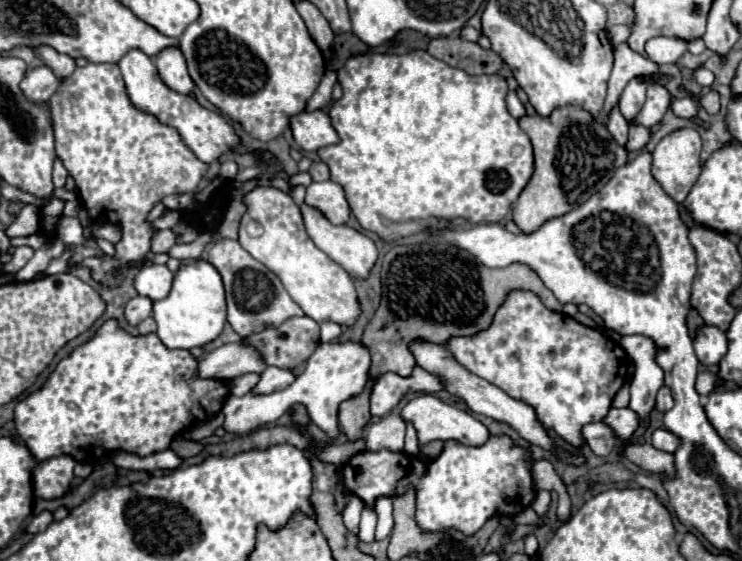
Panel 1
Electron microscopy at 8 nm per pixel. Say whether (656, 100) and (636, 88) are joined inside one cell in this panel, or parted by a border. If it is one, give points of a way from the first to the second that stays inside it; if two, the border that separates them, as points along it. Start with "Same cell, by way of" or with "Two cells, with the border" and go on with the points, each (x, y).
Two cells, with the border (630, 122), (636, 117), (636, 114), (638, 114), (638, 112), (642, 109), (643, 103), (646, 101), (649, 83)

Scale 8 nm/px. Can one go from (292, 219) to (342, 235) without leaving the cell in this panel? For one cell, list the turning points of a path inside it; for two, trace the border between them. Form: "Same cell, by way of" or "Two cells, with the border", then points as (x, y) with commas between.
Two cells, with the border (291, 195), (302, 211), (306, 232), (312, 239), (312, 242), (334, 262), (342, 266), (353, 278), (353, 281), (355, 281)

